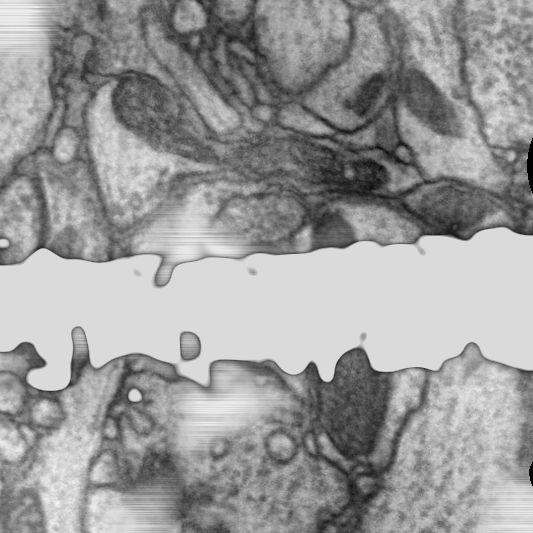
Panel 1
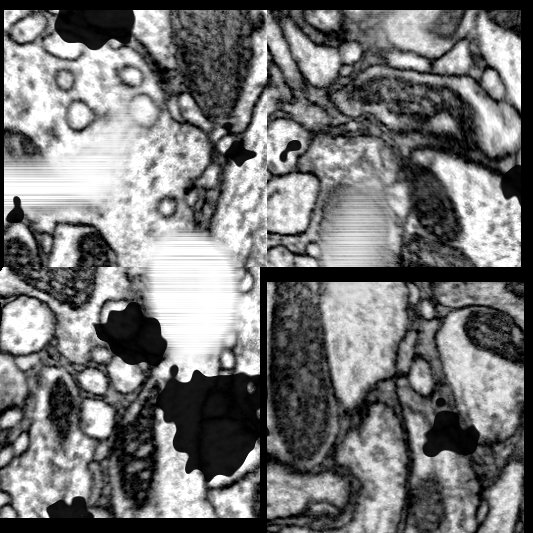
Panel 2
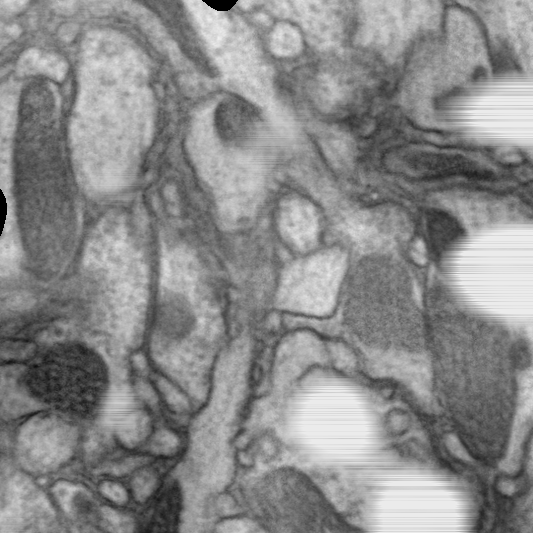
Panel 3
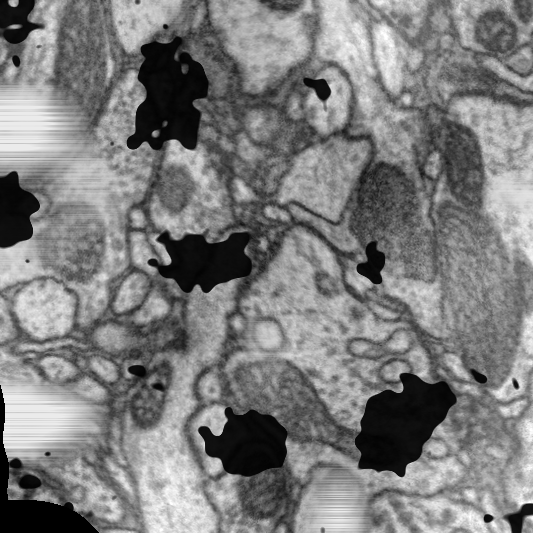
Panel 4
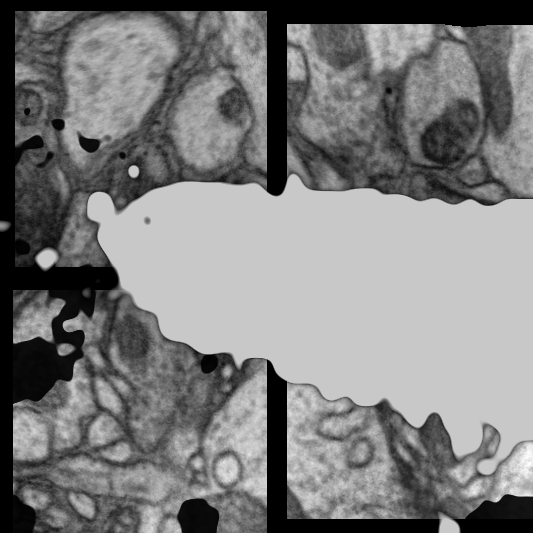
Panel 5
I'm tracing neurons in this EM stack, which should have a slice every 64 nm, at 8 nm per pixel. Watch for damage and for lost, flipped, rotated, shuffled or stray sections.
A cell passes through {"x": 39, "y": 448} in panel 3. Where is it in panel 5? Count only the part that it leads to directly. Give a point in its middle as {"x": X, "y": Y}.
{"x": 25, "y": 437}

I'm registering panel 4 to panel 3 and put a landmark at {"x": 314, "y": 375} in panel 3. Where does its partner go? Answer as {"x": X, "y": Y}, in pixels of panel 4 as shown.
{"x": 324, "y": 283}

